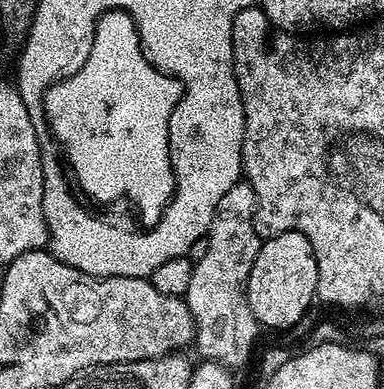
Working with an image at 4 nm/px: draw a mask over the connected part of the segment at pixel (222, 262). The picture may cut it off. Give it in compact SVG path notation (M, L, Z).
M246 181L235 183L233 189L229 189L229 193L221 197L221 201L217 201L217 209L213 213L213 221L206 236L209 239L209 250L204 258L195 262L193 277L185 296L195 322L194 346L199 347L204 360L219 363L222 367L238 369L250 361L255 338L261 334L260 325L253 317L253 309L249 309L247 300L247 282L253 269L253 261L257 261L261 236L255 231L255 194Z

